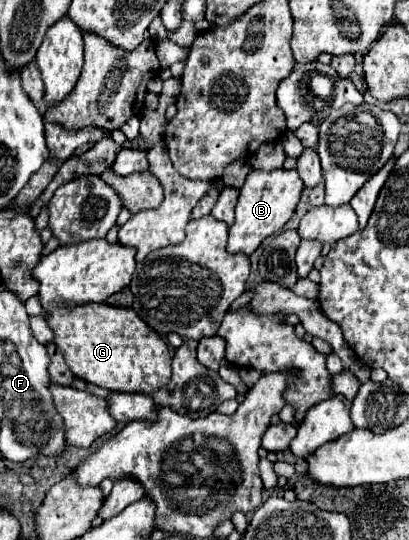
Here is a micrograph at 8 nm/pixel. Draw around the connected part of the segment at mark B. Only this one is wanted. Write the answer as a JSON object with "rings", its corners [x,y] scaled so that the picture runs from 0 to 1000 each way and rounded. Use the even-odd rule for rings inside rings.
{"rings":[[[682,309],[677,317],[619,313],[604,324],[604,335],[584,357],[584,372],[575,383],[575,413],[560,420],[555,465],[614,472],[643,450],[648,439],[687,428],[692,417],[711,406],[731,376],[736,354],[741,354],[741,339],[736,328],[726,324],[726,313],[692,313],[692,309]]]}

